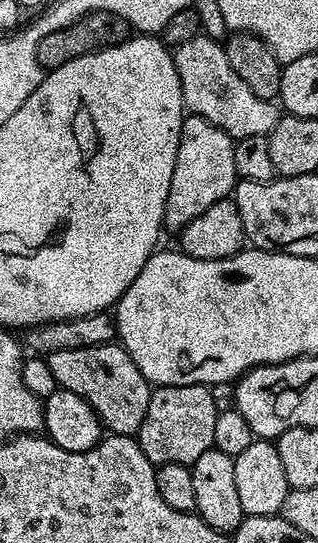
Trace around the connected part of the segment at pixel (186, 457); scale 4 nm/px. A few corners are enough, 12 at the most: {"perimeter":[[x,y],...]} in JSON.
{"perimeter":[[207,385],[153,388],[138,434],[154,466],[214,446]]}

